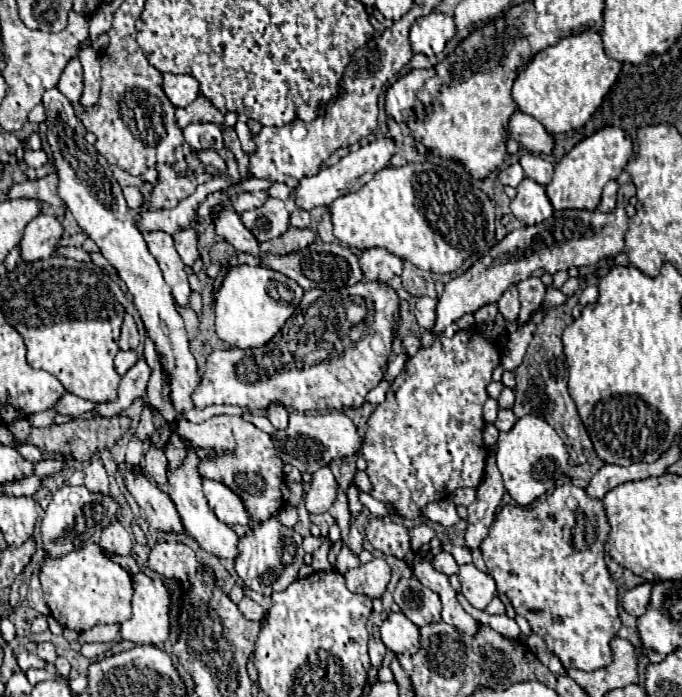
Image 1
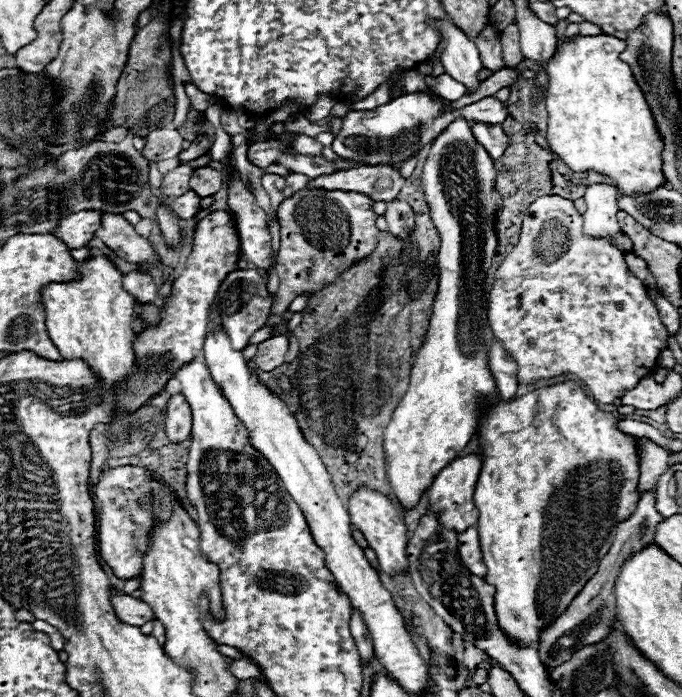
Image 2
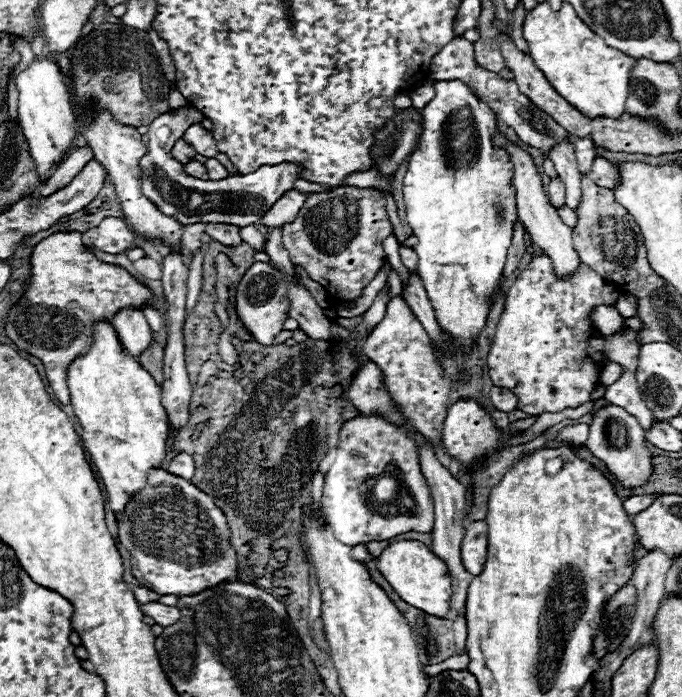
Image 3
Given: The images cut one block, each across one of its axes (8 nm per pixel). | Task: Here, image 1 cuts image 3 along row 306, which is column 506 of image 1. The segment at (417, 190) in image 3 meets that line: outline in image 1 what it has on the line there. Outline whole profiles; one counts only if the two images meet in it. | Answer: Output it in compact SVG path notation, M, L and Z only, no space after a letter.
M522 416L510 432L500 434L496 464L508 494L520 506L528 506L548 490L548 482L554 478L558 464L564 464L564 470L562 470L562 476L564 476L568 468L568 450L562 438L546 420L538 416Z

